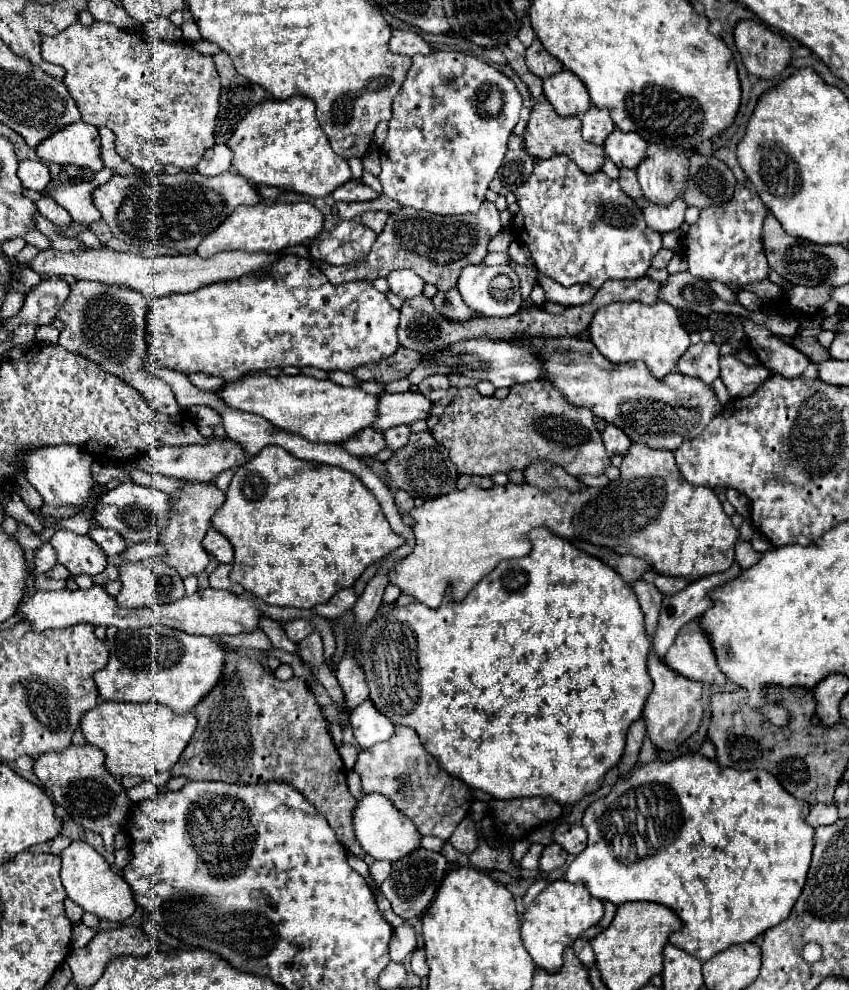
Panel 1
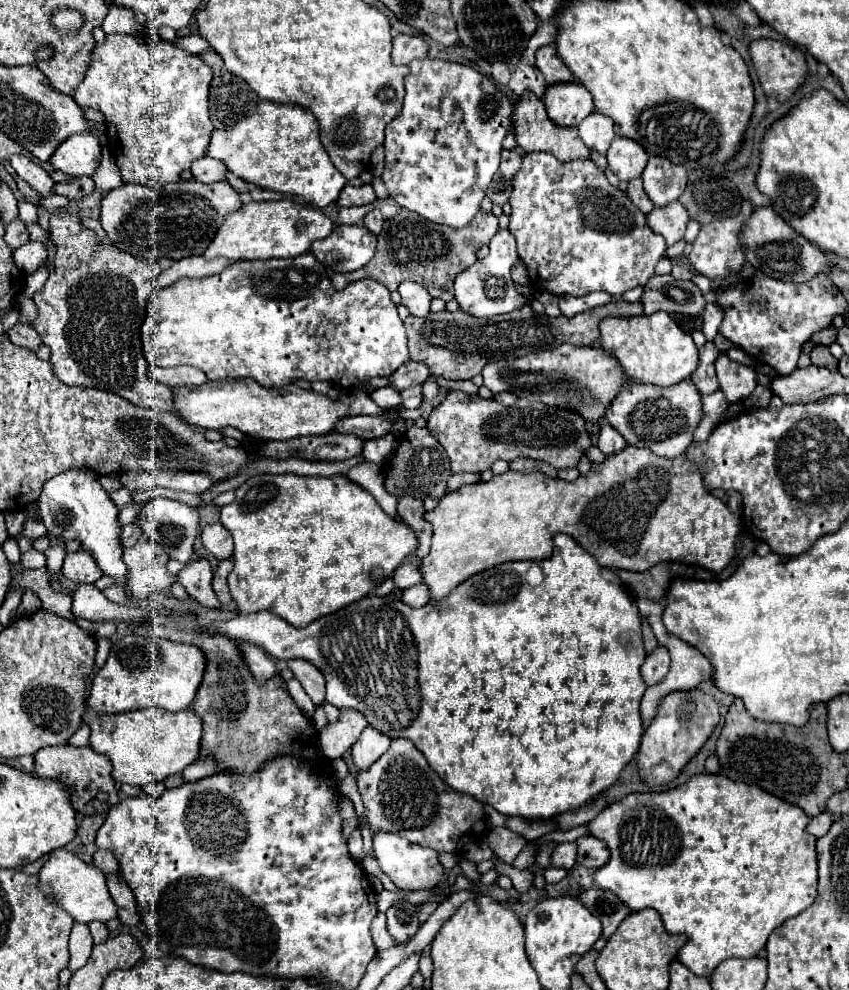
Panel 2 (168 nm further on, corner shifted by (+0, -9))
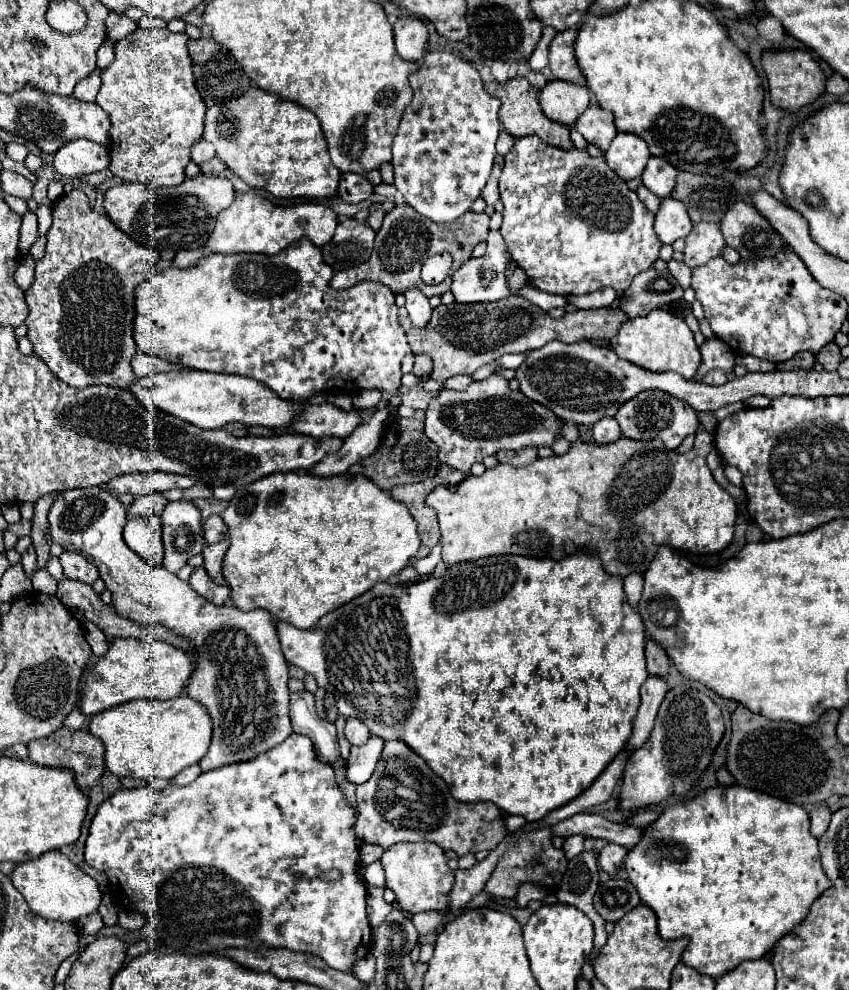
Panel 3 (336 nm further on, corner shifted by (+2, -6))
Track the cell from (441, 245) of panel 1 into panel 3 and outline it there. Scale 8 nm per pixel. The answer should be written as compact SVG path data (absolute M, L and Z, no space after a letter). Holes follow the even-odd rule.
M395 205L395 209L391 213L385 215L383 225L375 237L375 247L373 247L373 255L369 257L369 261L365 261L363 265L359 265L355 271L339 271L333 277L333 287L335 289L347 289L359 281L379 281L383 285L387 285L393 293L405 293L409 287L419 287L427 297L433 295L443 295L449 291L451 287L451 277L447 277L443 283L439 285L425 285L421 281L421 265L427 257L437 255L441 251L451 253L453 257L453 271L459 269L467 259L471 259L471 251L477 243L485 241L489 233L489 217L485 213L473 213L467 211L467 215L461 215L459 219L451 221L451 223L431 223L427 217L419 215L411 205Z

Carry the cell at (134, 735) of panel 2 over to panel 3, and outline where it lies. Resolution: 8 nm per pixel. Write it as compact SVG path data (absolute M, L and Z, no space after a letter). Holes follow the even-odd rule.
M189 695L167 701L133 699L91 717L91 733L105 743L105 765L117 777L173 779L179 771L201 761L211 743L211 717Z

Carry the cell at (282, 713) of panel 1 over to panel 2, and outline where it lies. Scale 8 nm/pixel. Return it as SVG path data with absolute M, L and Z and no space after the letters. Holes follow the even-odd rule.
M149 622L135 632L151 638L169 638L173 642L195 644L205 652L207 670L193 702L195 714L203 720L201 760L217 762L219 772L251 776L275 758L297 758L305 760L305 764L321 780L333 778L331 762L325 760L325 756L321 756L317 750L319 732L315 726L311 726L309 716L293 702L291 694L287 692L287 682L281 676L273 676L267 680L267 684L259 684L253 678L237 642L221 634L209 636L207 632L199 634L191 630L165 628L159 622Z

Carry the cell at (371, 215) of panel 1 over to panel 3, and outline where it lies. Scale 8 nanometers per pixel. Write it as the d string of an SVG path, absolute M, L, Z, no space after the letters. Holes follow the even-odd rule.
M373 203L373 205L369 207L369 219L367 219L367 223L369 223L375 231L379 231L379 227L381 227L381 223L383 223L383 217L385 217L385 211L383 211L381 203Z

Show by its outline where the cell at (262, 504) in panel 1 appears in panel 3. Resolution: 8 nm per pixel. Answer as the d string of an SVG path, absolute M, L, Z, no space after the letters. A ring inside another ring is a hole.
M275 473L275 475L267 475L265 479L259 479L243 489L239 489L235 493L235 497L229 501L229 507L223 511L223 519L229 527L229 539L231 545L225 553L223 559L223 577L225 581L231 585L231 599L233 603L241 609L241 611L249 611L249 609L267 609L275 619L291 623L299 629L307 629L313 627L323 615L331 613L333 609L349 603L351 599L363 595L365 591L369 591L375 583L379 581L387 581L391 575L399 573L401 569L405 569L411 559L415 559L421 539L417 535L417 523L411 517L409 509L395 501L387 491L383 493L379 487L375 487L375 483L371 483L371 479L363 477L363 475L339 475L339 477L313 477L309 473Z

